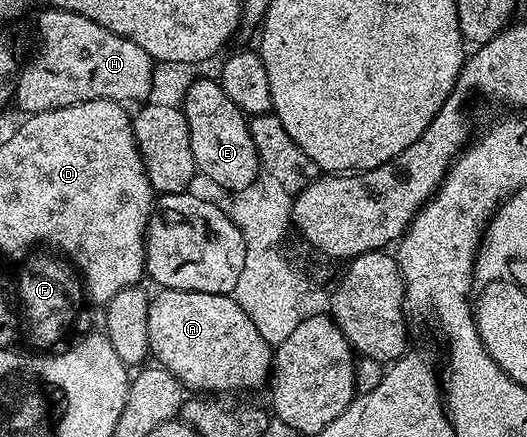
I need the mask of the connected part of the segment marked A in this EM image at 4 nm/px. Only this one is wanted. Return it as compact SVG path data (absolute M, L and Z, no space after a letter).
M170 289L156 292L148 305L148 351L159 367L178 378L185 389L196 394L248 394L251 388L269 383L273 345L255 329L254 322L231 295L183 292Z

